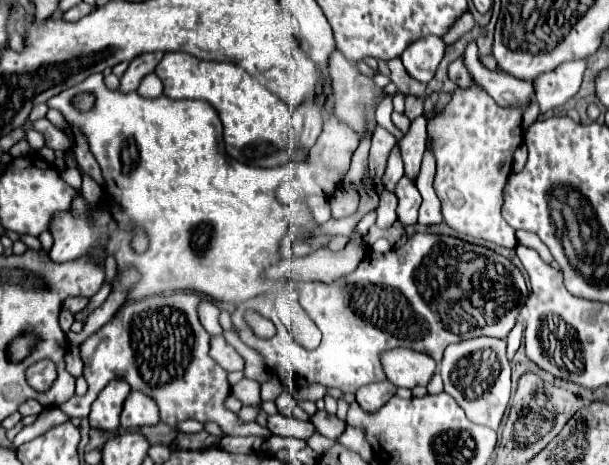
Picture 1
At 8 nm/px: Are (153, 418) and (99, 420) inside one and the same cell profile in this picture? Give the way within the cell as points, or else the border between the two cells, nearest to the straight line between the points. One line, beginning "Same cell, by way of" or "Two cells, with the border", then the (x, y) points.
Two cells, with the border (120, 432), (120, 416), (122, 410), (124, 409), (126, 398), (128, 398), (131, 391)

